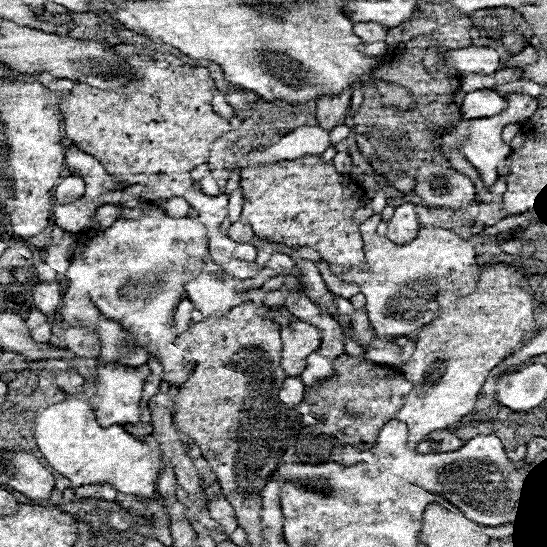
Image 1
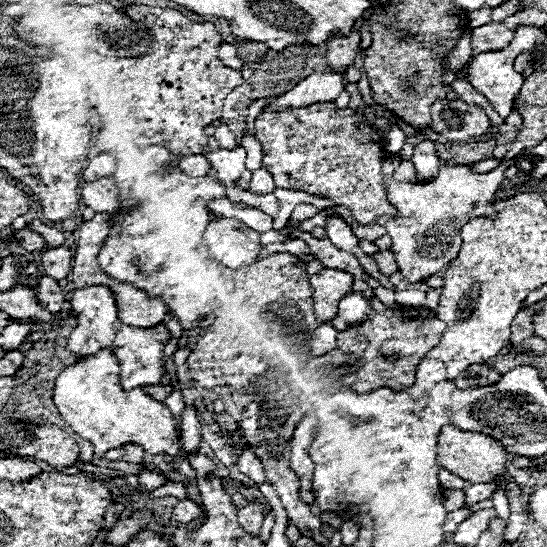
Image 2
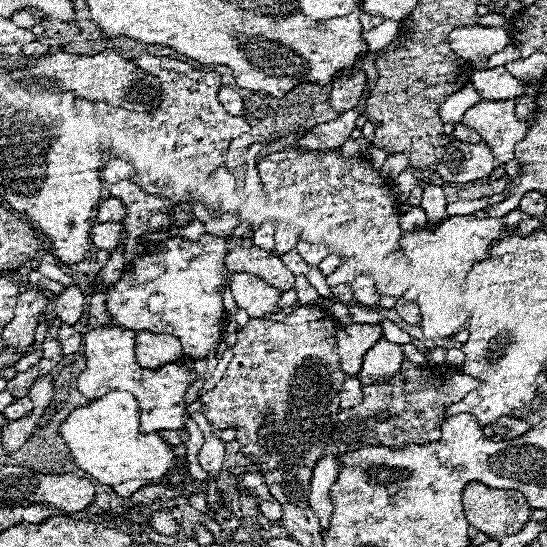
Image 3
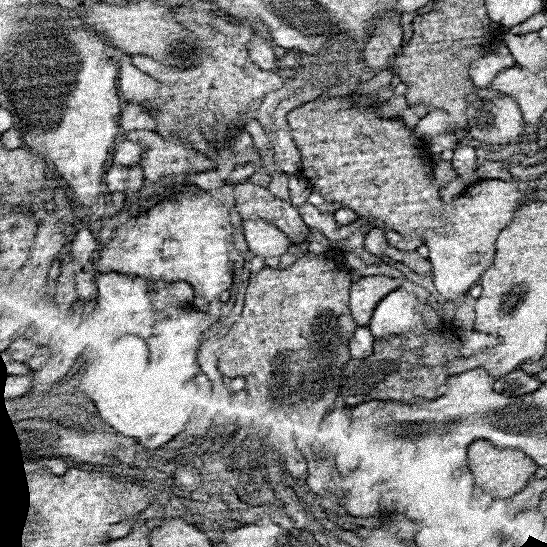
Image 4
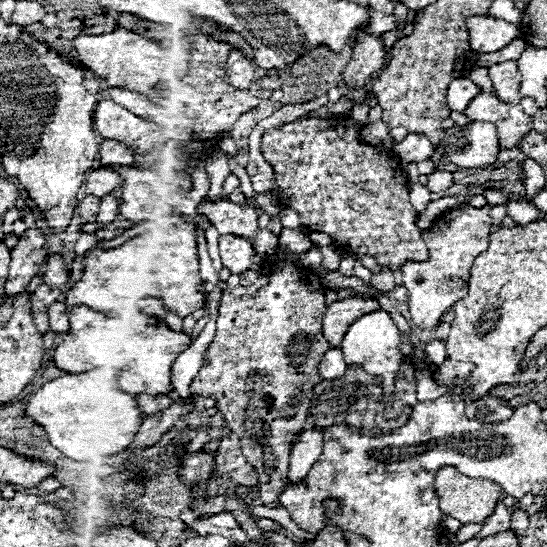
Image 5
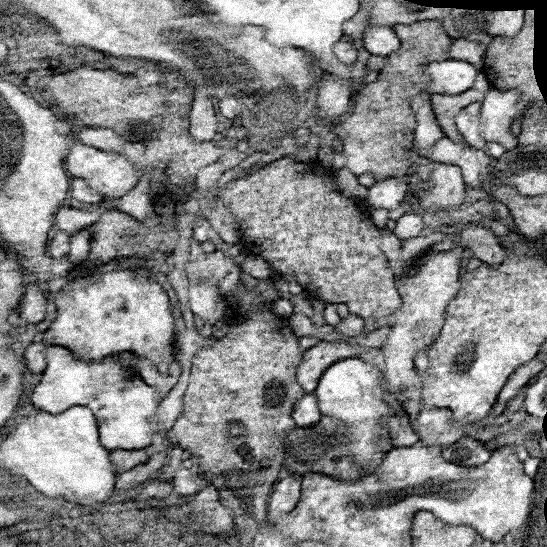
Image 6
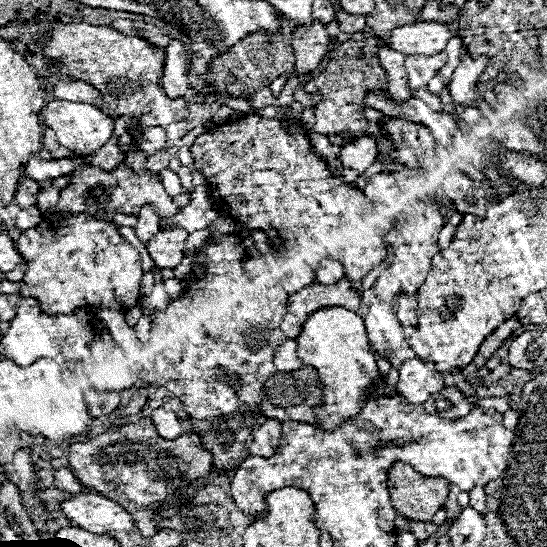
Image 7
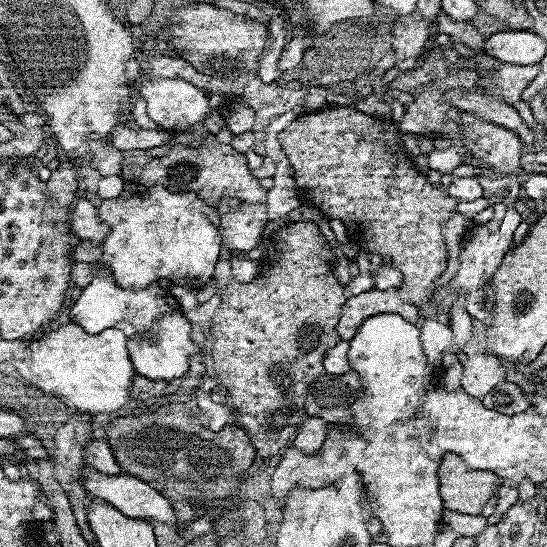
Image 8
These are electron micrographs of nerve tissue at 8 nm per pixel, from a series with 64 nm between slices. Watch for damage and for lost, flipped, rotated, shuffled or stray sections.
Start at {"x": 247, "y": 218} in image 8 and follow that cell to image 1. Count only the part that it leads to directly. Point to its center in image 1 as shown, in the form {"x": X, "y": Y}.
{"x": 214, "y": 293}

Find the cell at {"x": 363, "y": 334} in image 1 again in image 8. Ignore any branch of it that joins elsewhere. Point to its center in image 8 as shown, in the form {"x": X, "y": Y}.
{"x": 386, "y": 278}

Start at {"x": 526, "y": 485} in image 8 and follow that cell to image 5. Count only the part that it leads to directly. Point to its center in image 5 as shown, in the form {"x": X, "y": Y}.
{"x": 519, "y": 518}

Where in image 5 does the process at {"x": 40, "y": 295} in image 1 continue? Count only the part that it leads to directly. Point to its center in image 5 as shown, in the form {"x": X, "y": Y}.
{"x": 58, "y": 274}

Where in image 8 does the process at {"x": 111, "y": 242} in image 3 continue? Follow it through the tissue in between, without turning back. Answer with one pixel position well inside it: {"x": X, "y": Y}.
{"x": 107, "y": 160}

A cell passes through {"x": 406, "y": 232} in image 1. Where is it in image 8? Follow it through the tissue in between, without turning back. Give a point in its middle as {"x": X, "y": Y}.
{"x": 466, "y": 189}

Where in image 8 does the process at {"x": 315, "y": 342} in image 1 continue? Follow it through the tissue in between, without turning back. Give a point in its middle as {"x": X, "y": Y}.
{"x": 367, "y": 304}

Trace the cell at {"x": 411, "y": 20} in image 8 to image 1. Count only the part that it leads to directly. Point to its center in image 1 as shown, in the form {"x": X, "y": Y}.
{"x": 331, "y": 111}

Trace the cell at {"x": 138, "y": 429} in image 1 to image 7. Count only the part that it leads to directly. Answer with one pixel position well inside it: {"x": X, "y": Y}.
{"x": 98, "y": 403}

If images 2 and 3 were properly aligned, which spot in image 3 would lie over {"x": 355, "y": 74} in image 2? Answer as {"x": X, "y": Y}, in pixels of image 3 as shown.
{"x": 361, "y": 122}

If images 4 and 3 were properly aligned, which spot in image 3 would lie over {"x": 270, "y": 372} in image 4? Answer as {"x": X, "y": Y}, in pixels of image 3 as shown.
{"x": 260, "y": 422}

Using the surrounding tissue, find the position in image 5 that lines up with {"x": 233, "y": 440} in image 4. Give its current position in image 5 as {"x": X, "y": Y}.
{"x": 185, "y": 452}

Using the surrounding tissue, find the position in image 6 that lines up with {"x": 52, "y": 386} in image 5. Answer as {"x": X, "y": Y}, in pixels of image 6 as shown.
{"x": 30, "y": 428}

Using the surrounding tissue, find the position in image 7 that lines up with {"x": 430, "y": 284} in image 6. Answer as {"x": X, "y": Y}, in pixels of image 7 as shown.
{"x": 415, "y": 234}

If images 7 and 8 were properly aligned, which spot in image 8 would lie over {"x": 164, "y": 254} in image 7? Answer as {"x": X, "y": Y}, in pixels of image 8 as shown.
{"x": 243, "y": 237}

